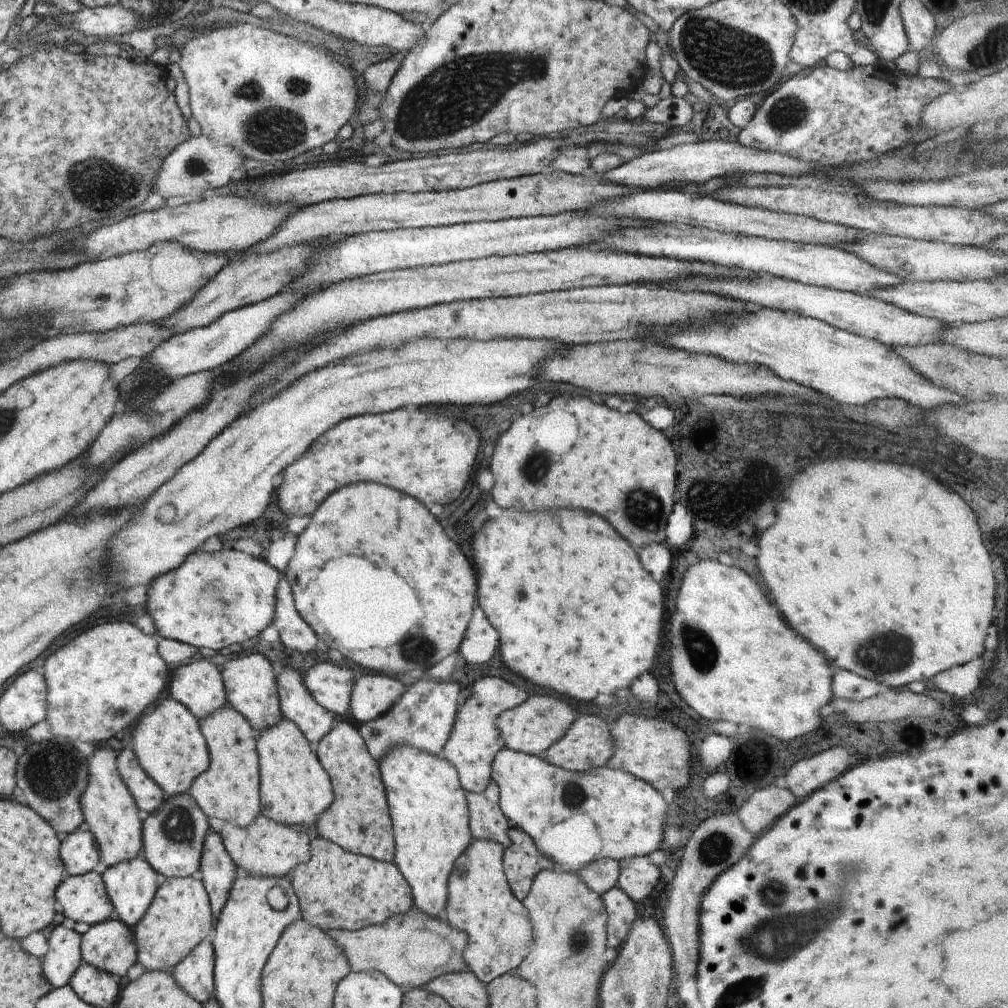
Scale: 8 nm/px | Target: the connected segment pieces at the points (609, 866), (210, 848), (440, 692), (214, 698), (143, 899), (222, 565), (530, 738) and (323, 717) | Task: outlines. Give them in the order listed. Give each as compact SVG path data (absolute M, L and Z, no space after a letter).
M610 858L596 859L580 869L578 878L582 880L592 892L603 895L617 886L620 876L619 861Z
M210 828L204 838L199 870L202 872L202 882L208 893L215 920L220 916L230 896L228 892L232 890L238 868L223 845L220 834L214 828Z
M423 678L405 688L397 703L376 720L362 723L360 736L374 760L382 762L384 756L396 746L414 746L416 750L428 752L434 756L442 755L442 748L448 742L456 714L458 714L458 694L460 685L451 679L435 680Z
M207 658L180 665L170 672L169 678L170 696L186 706L199 721L227 705L222 674Z
M136 856L136 858L128 860L128 862L110 866L101 875L106 881L106 888L109 889L110 900L113 901L114 908L117 908L118 916L116 918L131 927L140 922L140 918L146 914L146 910L152 904L160 882L167 879L164 876L160 876L160 873L150 866L149 861L144 856Z
M222 550L216 554L208 552L192 552L179 567L165 574L156 576L147 590L146 606L148 614L156 624L158 636L174 639L201 651L228 651L233 645L244 647L254 638L259 638L260 632L274 622L274 604L276 604L276 586L284 574L272 568L266 560L248 556L245 552Z
M535 694L528 696L520 706L502 711L496 719L494 729L501 735L505 748L541 757L545 750L566 734L578 716L578 712L570 704L556 696Z
M285 666L282 672L276 676L276 686L283 718L292 720L300 728L308 742L315 747L337 724L334 720L335 714L326 710L314 700L310 690L304 684L303 673L298 669L292 668L292 666Z

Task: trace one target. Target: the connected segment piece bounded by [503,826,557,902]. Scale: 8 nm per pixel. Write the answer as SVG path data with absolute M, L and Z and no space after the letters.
M510 826L507 832L511 844L503 854L503 869L514 896L522 902L534 876L541 870L555 870L557 865L536 848L534 841L521 828Z

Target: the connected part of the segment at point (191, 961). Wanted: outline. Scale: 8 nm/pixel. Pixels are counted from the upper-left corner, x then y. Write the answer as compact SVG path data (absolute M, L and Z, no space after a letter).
M204 939L184 960L176 964L170 973L190 998L206 1004L215 991L214 967L212 943L209 939Z

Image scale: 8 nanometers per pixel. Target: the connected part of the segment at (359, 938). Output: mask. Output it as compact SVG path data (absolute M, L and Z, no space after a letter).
M415 905L406 914L392 916L384 925L368 925L358 930L326 931L328 936L342 948L352 972L382 972L388 980L405 989L423 987L441 975L468 972L462 954L468 944L466 932L452 928L441 918L432 918L420 912Z

